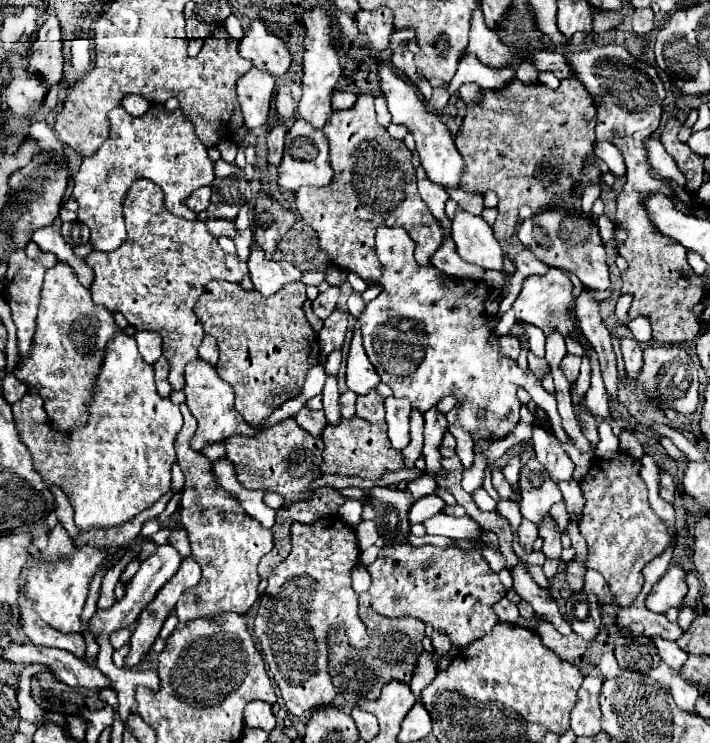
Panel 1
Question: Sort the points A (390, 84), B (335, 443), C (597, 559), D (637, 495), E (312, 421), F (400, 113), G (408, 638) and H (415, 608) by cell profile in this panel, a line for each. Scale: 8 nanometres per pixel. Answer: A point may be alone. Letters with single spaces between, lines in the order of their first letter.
A F
B
C D
E
G
H

